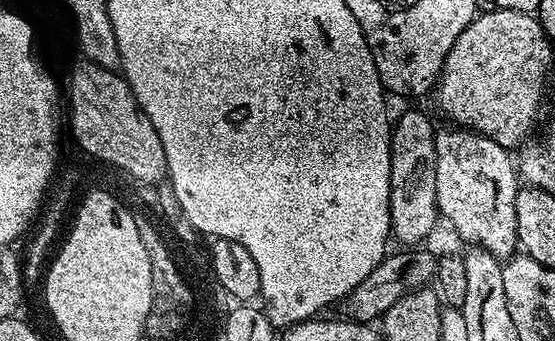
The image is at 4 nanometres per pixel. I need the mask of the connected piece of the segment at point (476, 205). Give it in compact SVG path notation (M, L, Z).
M471 128L441 129L436 135L436 185L437 211L456 229L456 234L464 242L472 242L473 247L490 252L494 257L508 260L517 253L519 236L518 221L515 219L515 196L518 189L518 170L511 153L485 134L477 134Z

